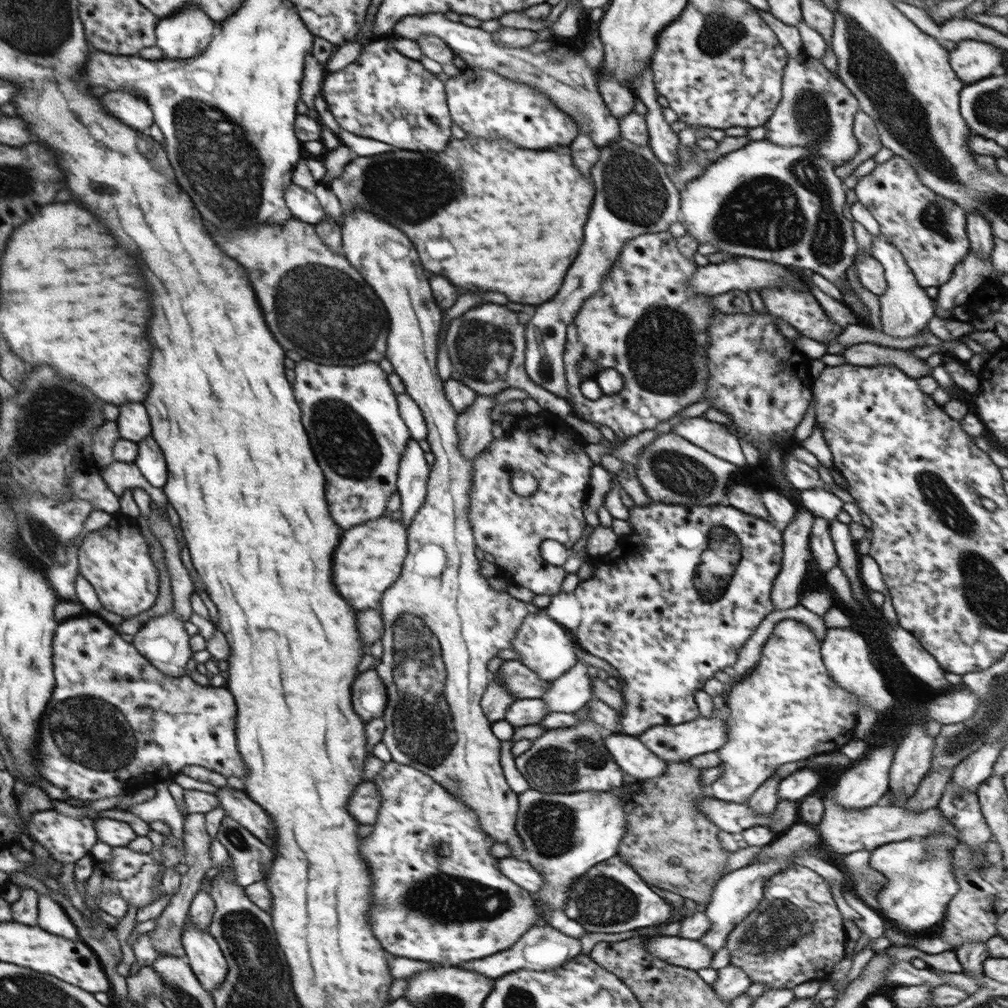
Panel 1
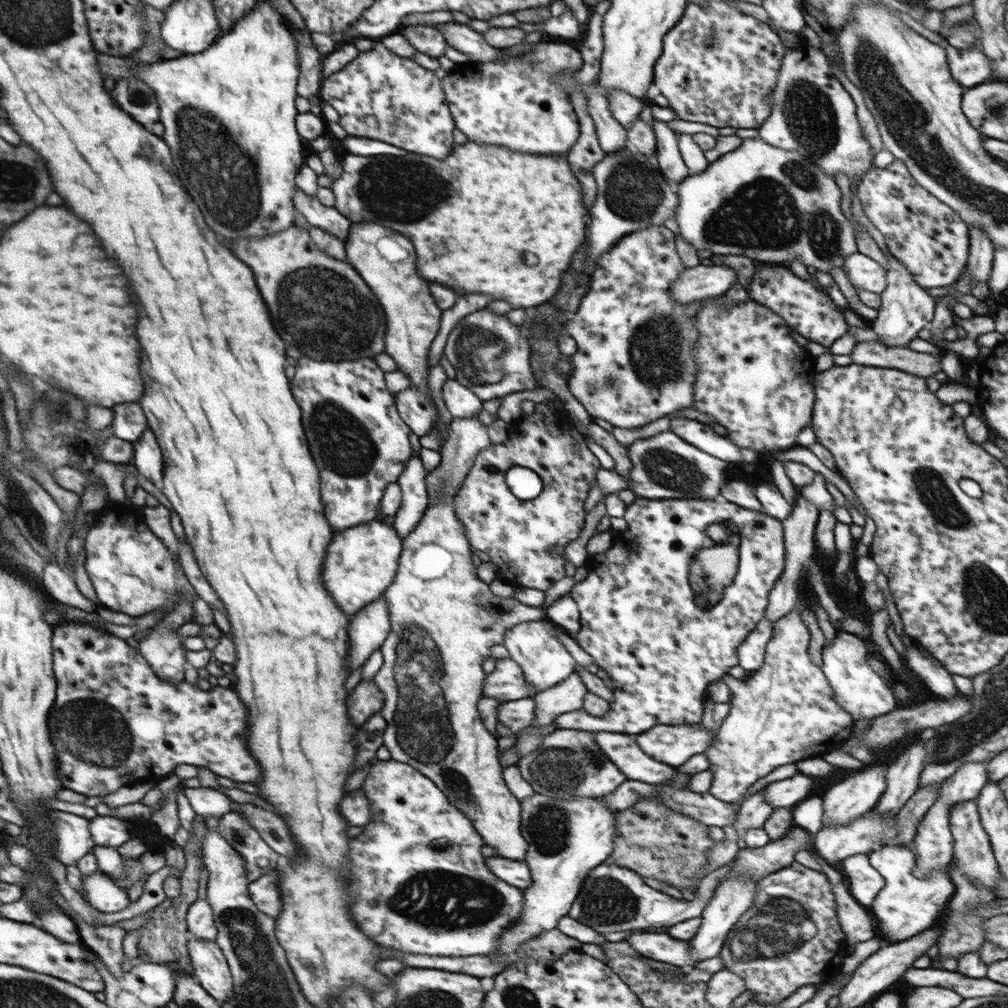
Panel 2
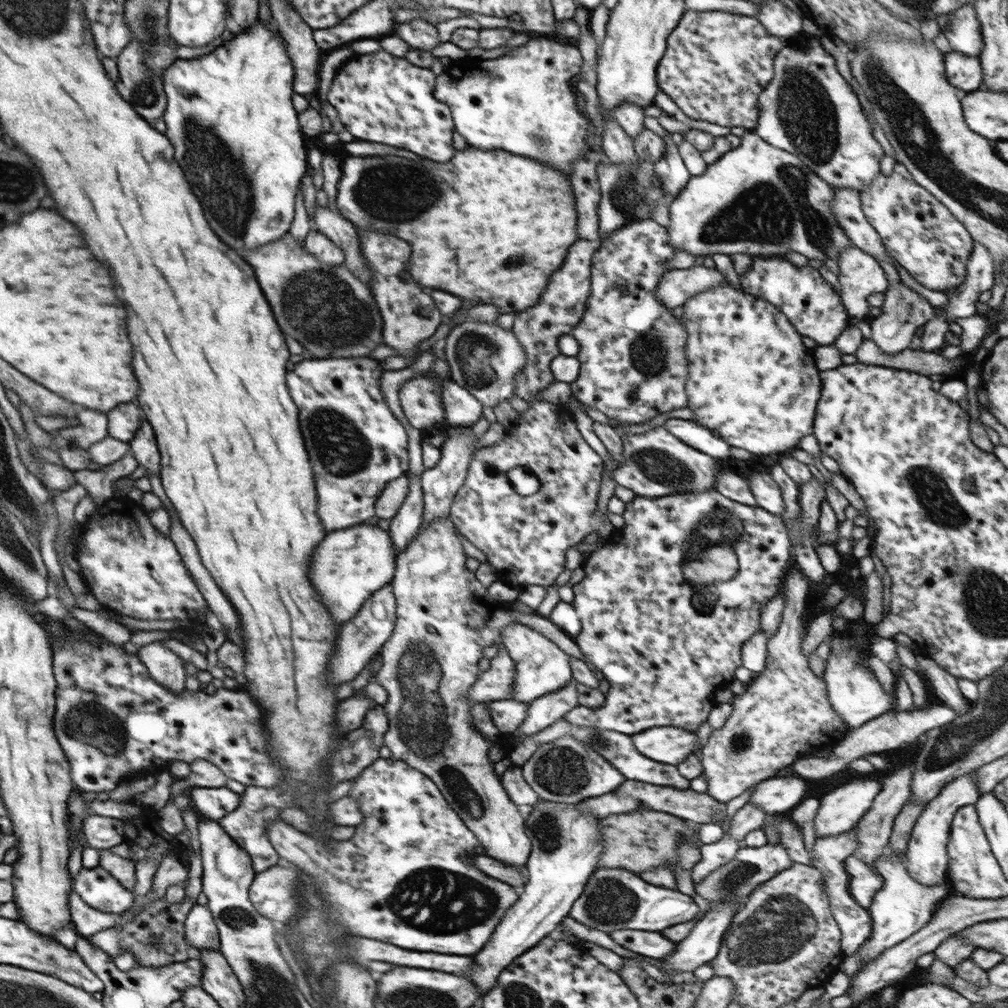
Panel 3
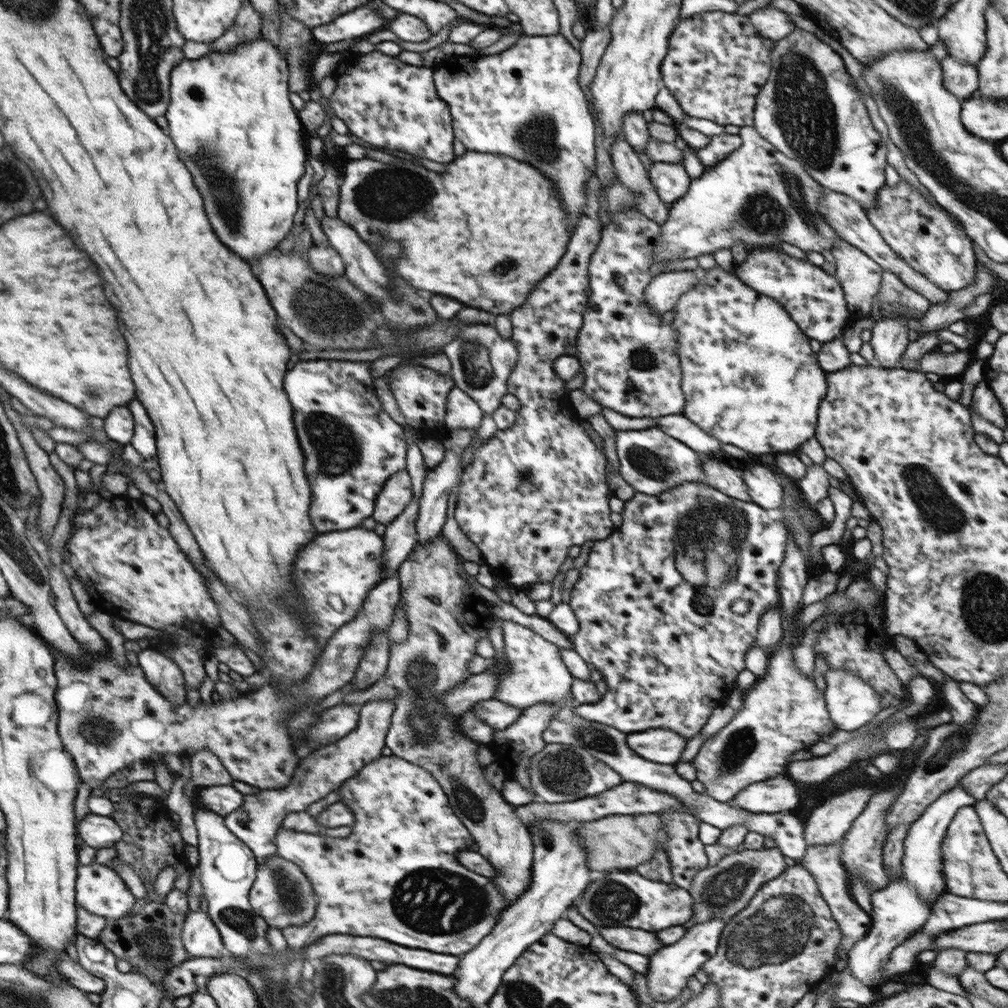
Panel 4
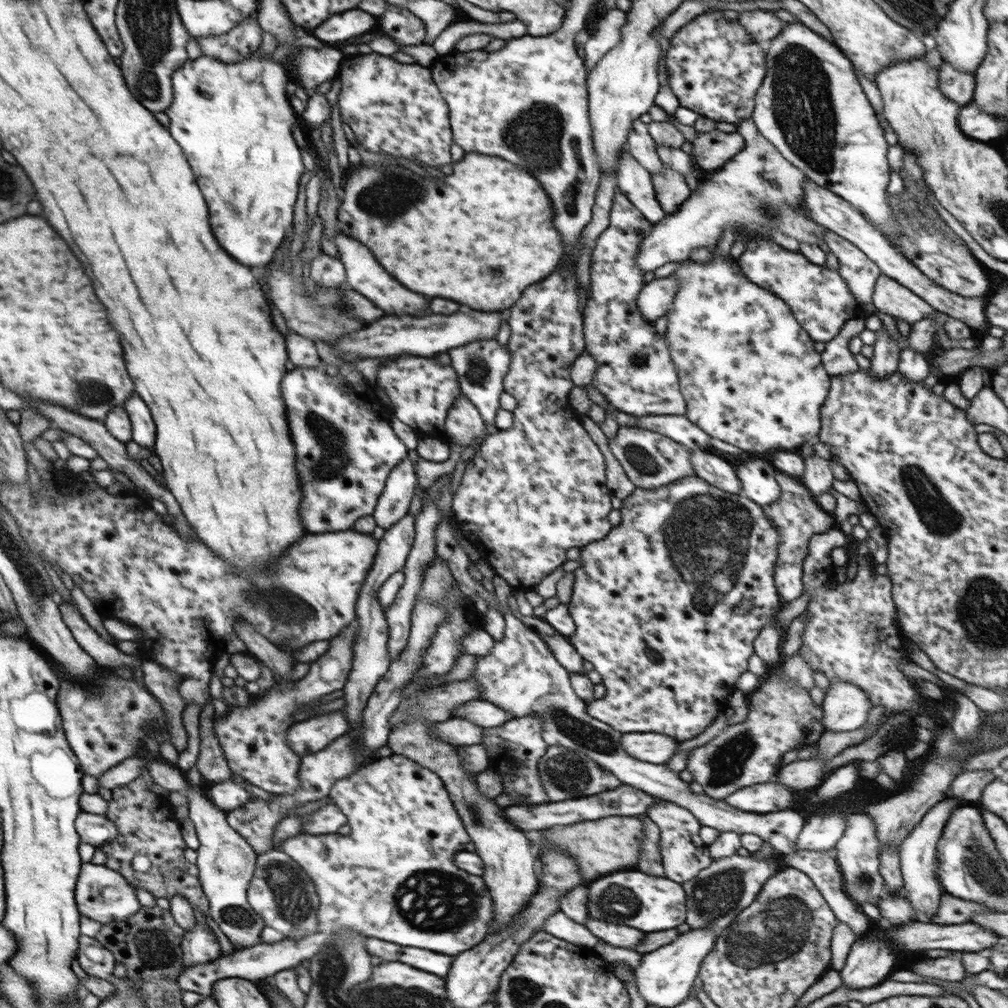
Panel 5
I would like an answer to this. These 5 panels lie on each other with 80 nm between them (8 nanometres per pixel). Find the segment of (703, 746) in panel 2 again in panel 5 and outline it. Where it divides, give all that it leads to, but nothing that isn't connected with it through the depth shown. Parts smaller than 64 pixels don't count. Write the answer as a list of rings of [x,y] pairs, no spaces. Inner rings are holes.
[[[656,732],[622,733],[621,738],[622,749],[628,755],[652,764],[664,764],[670,760],[677,752],[679,743],[676,739]]]

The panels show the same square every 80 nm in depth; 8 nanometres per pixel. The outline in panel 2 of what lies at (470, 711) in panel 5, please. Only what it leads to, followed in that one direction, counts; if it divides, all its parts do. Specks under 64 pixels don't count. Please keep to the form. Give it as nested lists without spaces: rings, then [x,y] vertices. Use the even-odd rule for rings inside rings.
[[[531,698],[502,701],[502,706],[498,707],[498,723],[517,734],[532,726],[532,722],[536,718],[534,712],[536,712],[536,703]]]

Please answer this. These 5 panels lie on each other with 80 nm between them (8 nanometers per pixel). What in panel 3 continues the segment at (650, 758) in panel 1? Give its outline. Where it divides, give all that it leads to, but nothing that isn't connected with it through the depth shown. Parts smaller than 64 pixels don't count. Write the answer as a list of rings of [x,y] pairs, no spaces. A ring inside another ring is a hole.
[[[564,719],[558,720],[554,725],[540,731],[536,736],[524,737],[524,739],[519,740],[514,751],[510,752],[514,764],[517,766],[524,765],[534,755],[537,748],[542,746],[541,744],[554,742],[555,740],[562,739],[566,735],[572,735],[574,739],[580,740],[584,744],[589,744],[590,749],[593,749],[598,755],[604,757],[604,759],[612,764],[614,768],[618,768],[618,772],[622,772],[622,776],[626,776],[628,780],[635,780],[636,782],[648,783],[656,786],[668,786],[678,790],[689,789],[690,781],[678,773],[676,767],[670,764],[654,762],[654,760],[648,759],[646,756],[640,754],[636,747],[634,747],[630,735],[603,731],[602,728],[590,728],[590,726],[588,726],[588,728],[580,728],[580,726],[568,724]]]

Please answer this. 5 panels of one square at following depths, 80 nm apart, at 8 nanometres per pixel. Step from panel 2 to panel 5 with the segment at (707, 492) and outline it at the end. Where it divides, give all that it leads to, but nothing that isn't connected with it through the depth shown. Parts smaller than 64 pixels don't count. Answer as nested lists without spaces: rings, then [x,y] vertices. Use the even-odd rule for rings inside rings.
[[[619,427],[612,438],[607,438],[607,443],[626,476],[642,490],[658,490],[675,480],[695,475],[689,457],[690,449],[658,432],[640,427]]]

